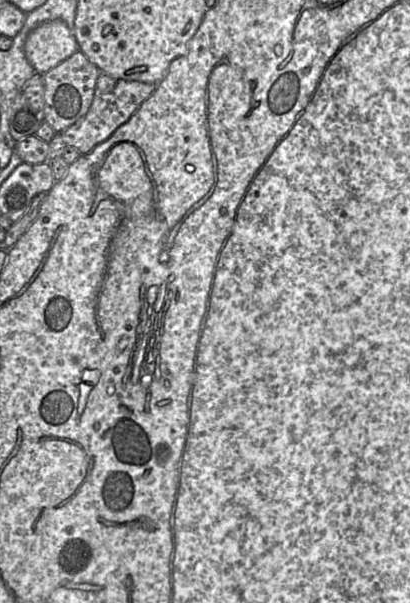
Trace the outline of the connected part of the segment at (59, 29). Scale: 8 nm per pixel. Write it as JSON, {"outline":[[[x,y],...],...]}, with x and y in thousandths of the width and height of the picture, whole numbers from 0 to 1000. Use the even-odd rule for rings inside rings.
{"outline":[[[151,33],[98,40],[68,58],[61,91],[95,123],[110,123],[190,83],[180,55]]]}

